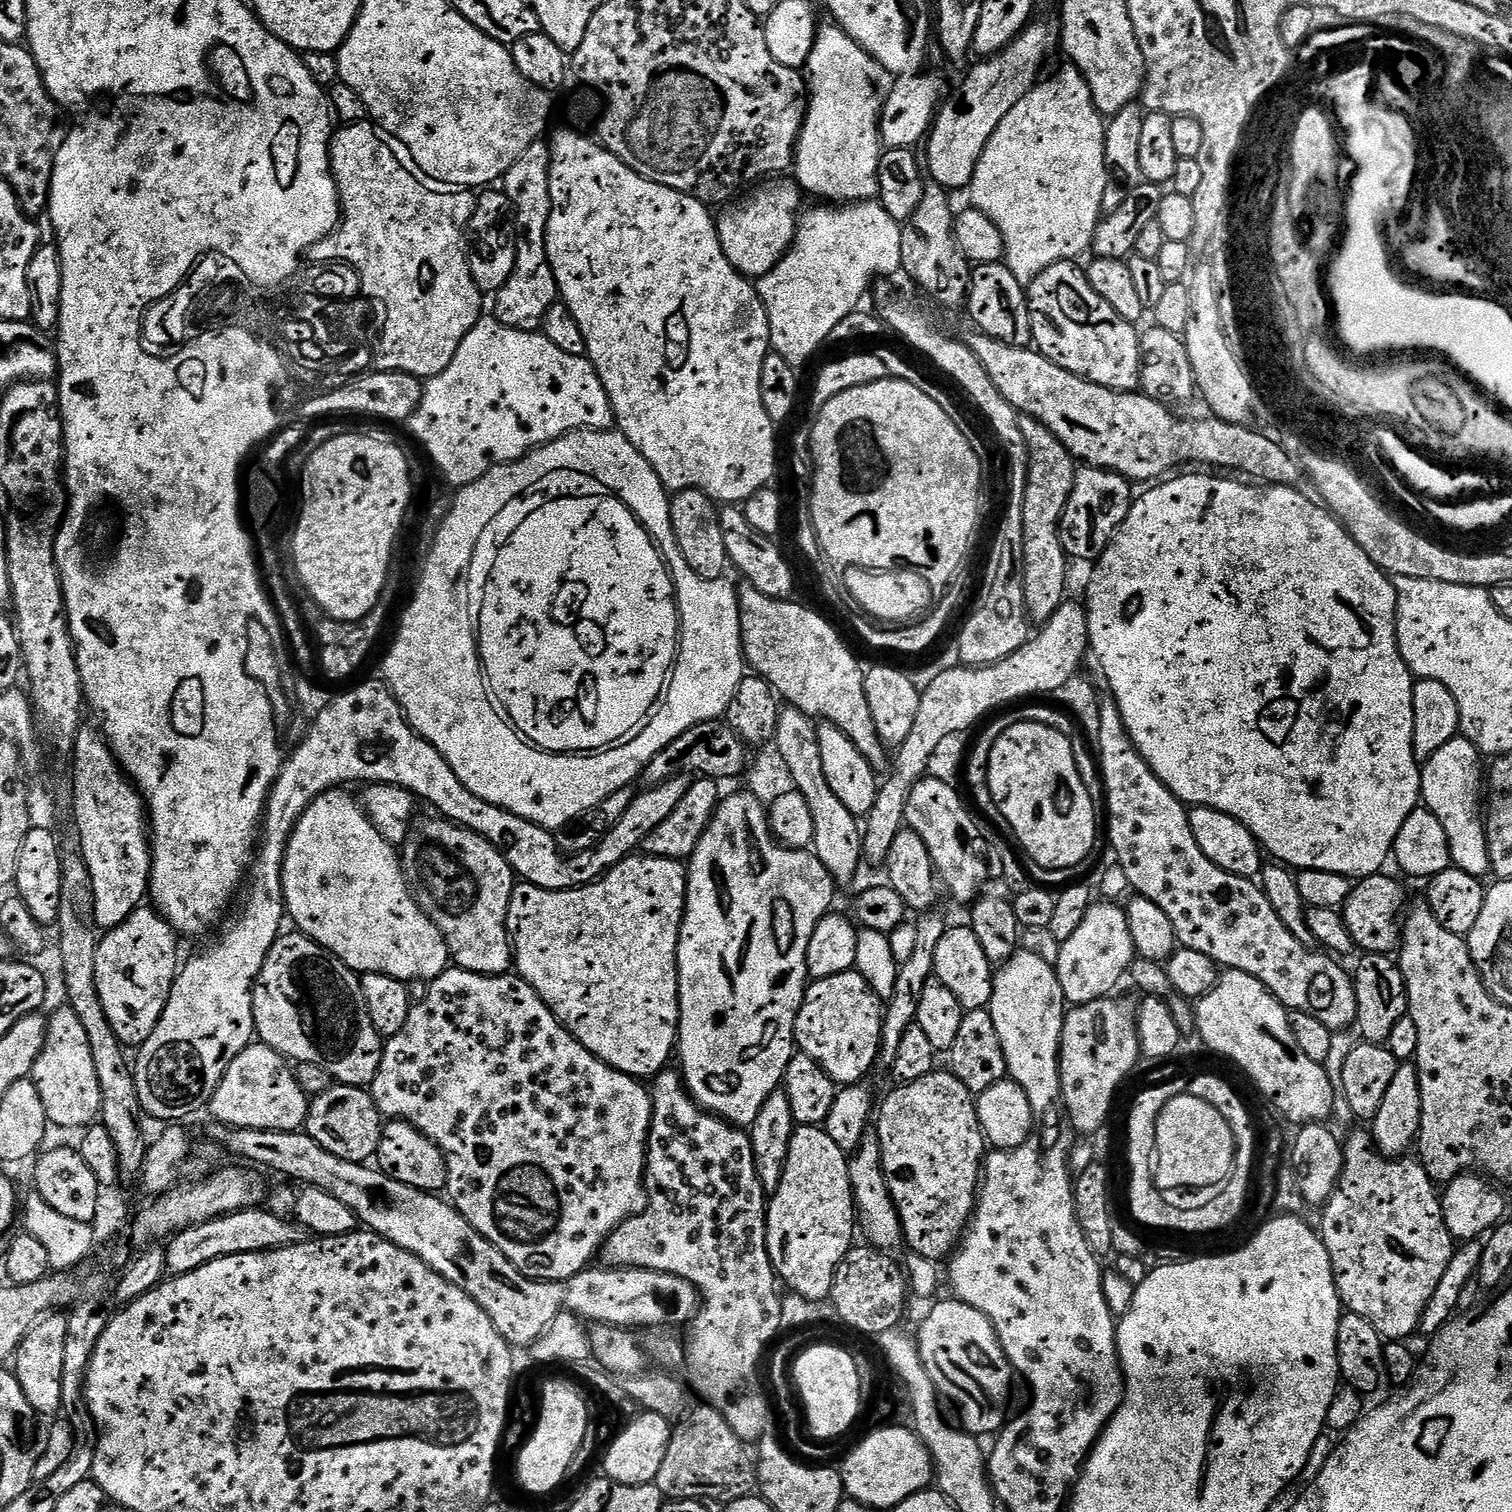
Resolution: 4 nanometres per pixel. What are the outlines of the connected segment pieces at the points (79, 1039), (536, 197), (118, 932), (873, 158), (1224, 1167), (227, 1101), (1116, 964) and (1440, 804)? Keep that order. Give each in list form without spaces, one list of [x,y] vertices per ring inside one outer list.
[[[71,1006],[56,1009],[48,1016],[46,1042],[42,1054],[38,1054],[38,1062],[34,1062],[30,1079],[38,1094],[42,1094],[49,1125],[83,1130],[99,1117],[102,1090],[94,1071],[94,1053],[90,1051],[82,1021]]]
[[[537,142],[530,145],[510,166],[510,170],[502,178],[502,191],[510,205],[514,217],[514,232],[516,237],[516,261],[510,278],[494,294],[496,312],[494,318],[507,328],[535,332],[543,325],[550,306],[558,302],[554,270],[548,261],[546,234],[548,219],[552,211],[550,186],[548,185],[548,170],[552,161],[549,145]]]
[[[152,906],[138,907],[119,926],[99,937],[94,962],[98,998],[102,998],[102,1010],[114,1026],[114,1034],[126,1046],[144,1044],[166,1010],[178,971],[176,940],[178,933]]]
[[[827,23],[819,25],[814,50],[810,50],[806,65],[806,83],[810,93],[808,115],[804,117],[804,125],[796,139],[794,180],[801,193],[808,195],[809,192],[820,199],[817,201],[831,202],[836,206],[859,204],[861,200],[873,199],[880,191],[876,177],[882,151],[880,117],[884,115],[884,107],[892,93],[894,77],[882,62],[862,50],[850,34],[841,30],[839,24]]]
[[[1187,1094],[1173,1096],[1156,1123],[1156,1155],[1154,1157],[1154,1183],[1161,1192],[1171,1194],[1179,1188],[1212,1188],[1223,1185],[1232,1175],[1236,1163],[1236,1143],[1226,1118],[1206,1102]]]
[[[259,1042],[248,1045],[226,1070],[222,1082],[218,1082],[218,1090],[214,1090],[210,1113],[215,1123],[230,1128],[249,1128],[250,1130],[274,1130],[275,1132],[298,1132],[305,1127],[308,1118],[310,1097],[298,1086],[293,1065],[285,1057],[279,1056],[272,1048]]]
[[[1101,901],[1093,903],[1088,908],[1082,923],[1074,930],[1074,934],[1061,943],[1058,962],[1054,965],[1065,1001],[1072,1006],[1086,1004],[1088,1002],[1105,999],[1118,984],[1118,982],[1129,973],[1133,961],[1136,959],[1136,949],[1130,935],[1130,926],[1127,911],[1117,903]]]
[[[1457,735],[1456,739],[1446,742],[1442,750],[1438,750],[1429,760],[1423,761],[1420,769],[1420,794],[1423,807],[1429,808],[1442,822],[1446,830],[1446,838],[1450,846],[1452,863],[1466,874],[1481,878],[1489,875],[1492,866],[1492,849],[1488,843],[1488,829],[1486,827],[1486,812],[1482,807],[1482,797],[1486,792],[1486,764],[1480,761],[1481,749],[1464,735]]]

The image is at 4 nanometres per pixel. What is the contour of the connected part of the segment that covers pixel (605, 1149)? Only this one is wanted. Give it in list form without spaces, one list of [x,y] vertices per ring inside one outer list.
[[[449,966],[444,969],[442,975],[436,977],[425,988],[428,989],[425,990],[424,997],[421,1000],[419,997],[413,1003],[412,1009],[410,1010],[410,1018],[406,1018],[406,1026],[402,1026],[402,1030],[398,1034],[394,1034],[384,1045],[384,1053],[382,1054],[382,1062],[378,1066],[378,1074],[372,1079],[370,1085],[371,1094],[374,1102],[378,1106],[380,1115],[388,1120],[404,1120],[407,1124],[413,1124],[422,1134],[426,1134],[426,1138],[430,1138],[440,1147],[442,1154],[446,1158],[446,1166],[448,1167],[446,1196],[452,1207],[458,1209],[466,1218],[466,1222],[470,1222],[470,1226],[474,1226],[474,1230],[478,1230],[478,1234],[485,1236],[523,1276],[529,1276],[532,1280],[542,1280],[545,1282],[563,1282],[569,1280],[572,1276],[576,1276],[584,1271],[585,1268],[589,1267],[597,1259],[600,1249],[604,1246],[604,1241],[608,1239],[608,1235],[623,1220],[629,1220],[632,1216],[642,1214],[642,1210],[646,1210],[648,1195],[644,1189],[644,1167],[648,1161],[648,1131],[652,1125],[652,1093],[645,1085],[644,1088],[640,1085],[643,1083],[637,1077],[627,1076],[626,1073],[619,1072],[616,1068],[611,1068],[606,1062],[602,1062],[594,1054],[590,1054],[590,1050],[583,1048],[568,1032],[568,1029],[561,1024],[560,1019],[546,1007],[539,994],[525,980],[520,979],[519,975],[483,976],[465,968]]]

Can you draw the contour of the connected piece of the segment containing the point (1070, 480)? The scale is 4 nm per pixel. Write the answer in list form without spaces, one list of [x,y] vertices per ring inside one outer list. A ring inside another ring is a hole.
[[[1021,415],[1020,429],[1022,438],[1026,442],[1028,451],[1028,477],[1024,491],[1024,505],[1022,506],[1022,534],[1024,535],[1024,593],[1028,607],[1028,619],[1042,626],[1066,602],[1064,591],[1068,588],[1068,564],[1070,558],[1064,552],[1060,541],[1060,519],[1068,505],[1070,490],[1074,490],[1074,478],[1078,471],[1077,461],[1058,442],[1058,438],[1042,422],[1032,416]]]

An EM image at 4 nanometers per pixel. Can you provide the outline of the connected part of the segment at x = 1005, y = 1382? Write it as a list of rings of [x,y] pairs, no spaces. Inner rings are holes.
[[[955,1298],[947,1299],[937,1299],[932,1305],[937,1304],[925,1314],[920,1324],[920,1357],[937,1393],[956,1407],[960,1415],[959,1427],[969,1436],[991,1437],[999,1433],[1006,1423],[1004,1415],[1008,1412],[1008,1399],[1012,1396],[1014,1369],[1002,1350],[990,1318],[974,1310],[974,1306]],[[972,1408],[980,1412],[972,1412]]]

